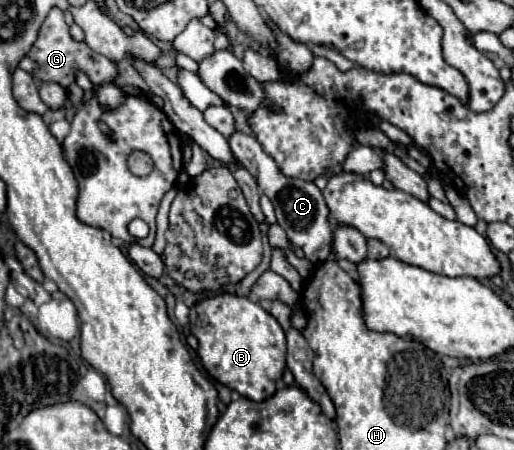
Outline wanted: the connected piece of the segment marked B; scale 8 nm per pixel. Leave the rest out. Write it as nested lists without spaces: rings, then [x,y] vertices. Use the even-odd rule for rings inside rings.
[[[220,294],[198,302],[190,312],[190,324],[192,324],[192,334],[198,338],[200,344],[198,346],[200,362],[214,380],[254,402],[262,402],[276,392],[276,382],[282,378],[286,368],[286,338],[276,318],[270,316],[266,310],[262,310],[258,302],[234,294]]]

